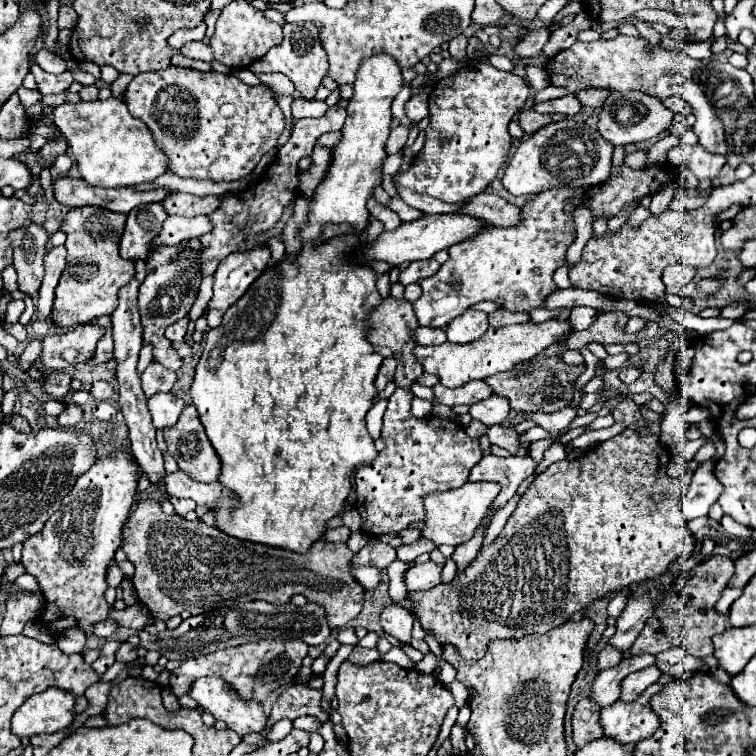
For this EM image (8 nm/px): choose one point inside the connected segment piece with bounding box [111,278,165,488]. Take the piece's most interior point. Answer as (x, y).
(128, 335)

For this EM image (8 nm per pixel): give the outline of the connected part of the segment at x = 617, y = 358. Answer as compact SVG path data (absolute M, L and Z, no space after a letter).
M615 354L615 356L607 356L605 360L603 360L603 366L607 368L607 370L619 370L625 362L627 362L627 354Z

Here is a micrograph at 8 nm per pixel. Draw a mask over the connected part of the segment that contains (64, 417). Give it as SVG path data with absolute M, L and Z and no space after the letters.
M69 402L67 410L63 414L59 414L57 418L59 418L59 426L61 428L71 428L71 426L75 426L83 418L83 412L81 412L81 408L77 404Z

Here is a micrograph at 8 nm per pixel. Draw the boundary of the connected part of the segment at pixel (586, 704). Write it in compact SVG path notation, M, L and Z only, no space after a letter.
M583 698L577 706L575 706L575 714L573 714L573 740L577 750L581 746L585 746L587 742L599 738L603 734L603 728L599 726L599 710L601 706L591 698Z

